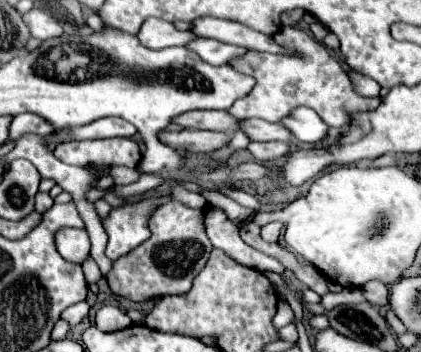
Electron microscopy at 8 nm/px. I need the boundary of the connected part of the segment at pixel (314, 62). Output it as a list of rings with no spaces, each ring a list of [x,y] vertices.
[[[284,26],[278,34],[274,34],[278,46],[286,48],[288,54],[270,54],[258,50],[246,50],[244,56],[238,56],[230,62],[234,70],[248,74],[256,80],[254,88],[228,110],[230,116],[244,118],[262,118],[268,122],[280,122],[290,110],[296,106],[308,106],[316,110],[316,114],[334,128],[344,128],[350,120],[352,112],[358,110],[376,110],[380,98],[362,98],[352,90],[348,74],[344,68],[328,54],[326,46],[316,42],[312,36],[298,28]]]

